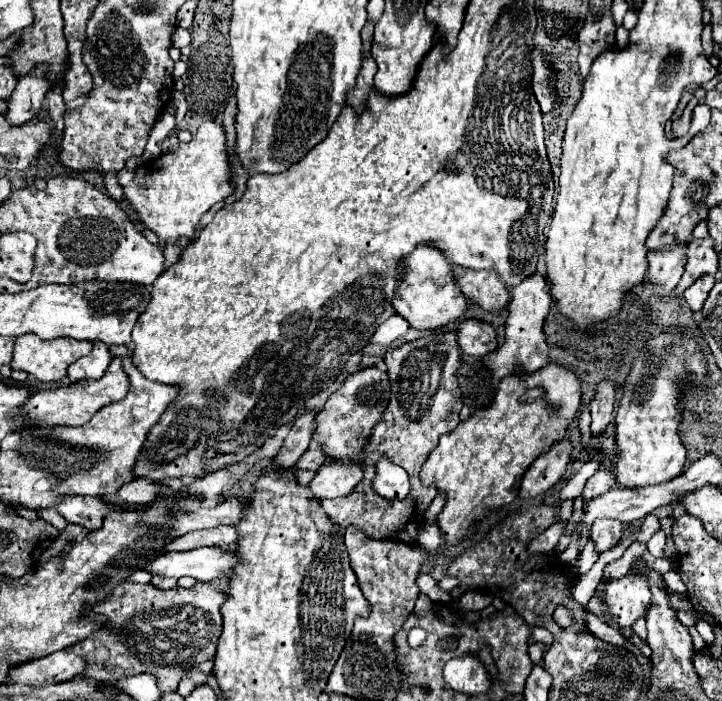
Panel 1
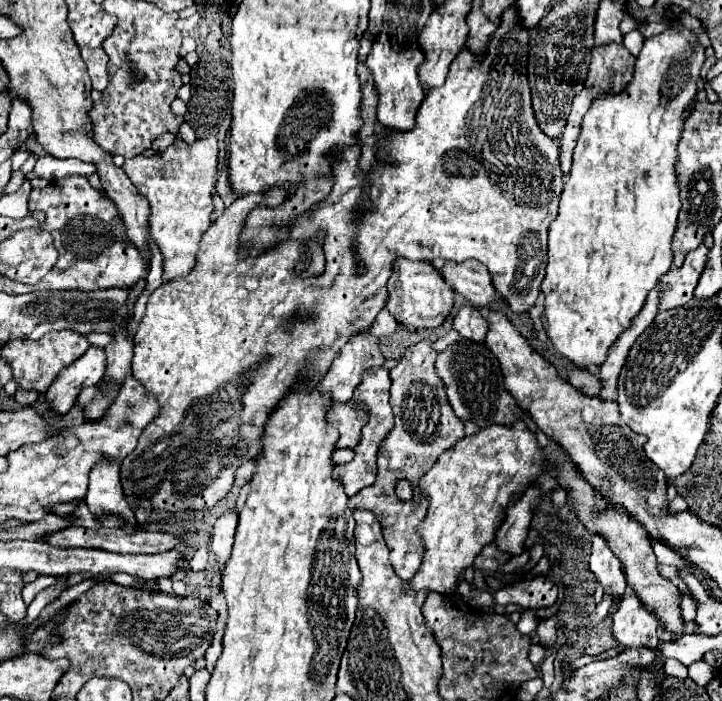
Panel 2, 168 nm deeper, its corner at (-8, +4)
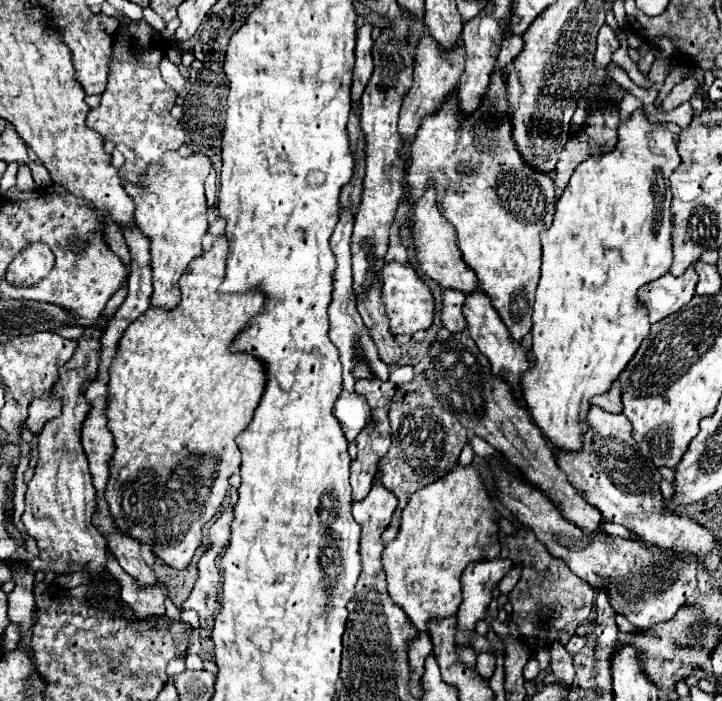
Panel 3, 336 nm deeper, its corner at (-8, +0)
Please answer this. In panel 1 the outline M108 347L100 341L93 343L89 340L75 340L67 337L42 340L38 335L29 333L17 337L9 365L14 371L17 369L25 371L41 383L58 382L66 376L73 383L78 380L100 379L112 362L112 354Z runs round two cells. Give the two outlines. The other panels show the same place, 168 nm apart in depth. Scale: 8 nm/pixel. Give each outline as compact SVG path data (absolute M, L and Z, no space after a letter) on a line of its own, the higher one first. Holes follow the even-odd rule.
M29 333L17 337L9 365L14 371L17 369L25 371L41 383L58 382L67 376L67 370L71 364L87 355L92 349L93 342L89 340L75 340L67 337L42 340L38 335Z
M94 341L93 349L69 366L67 377L73 383L78 382L78 380L100 379L112 362L112 354L110 354L108 347L100 341Z

